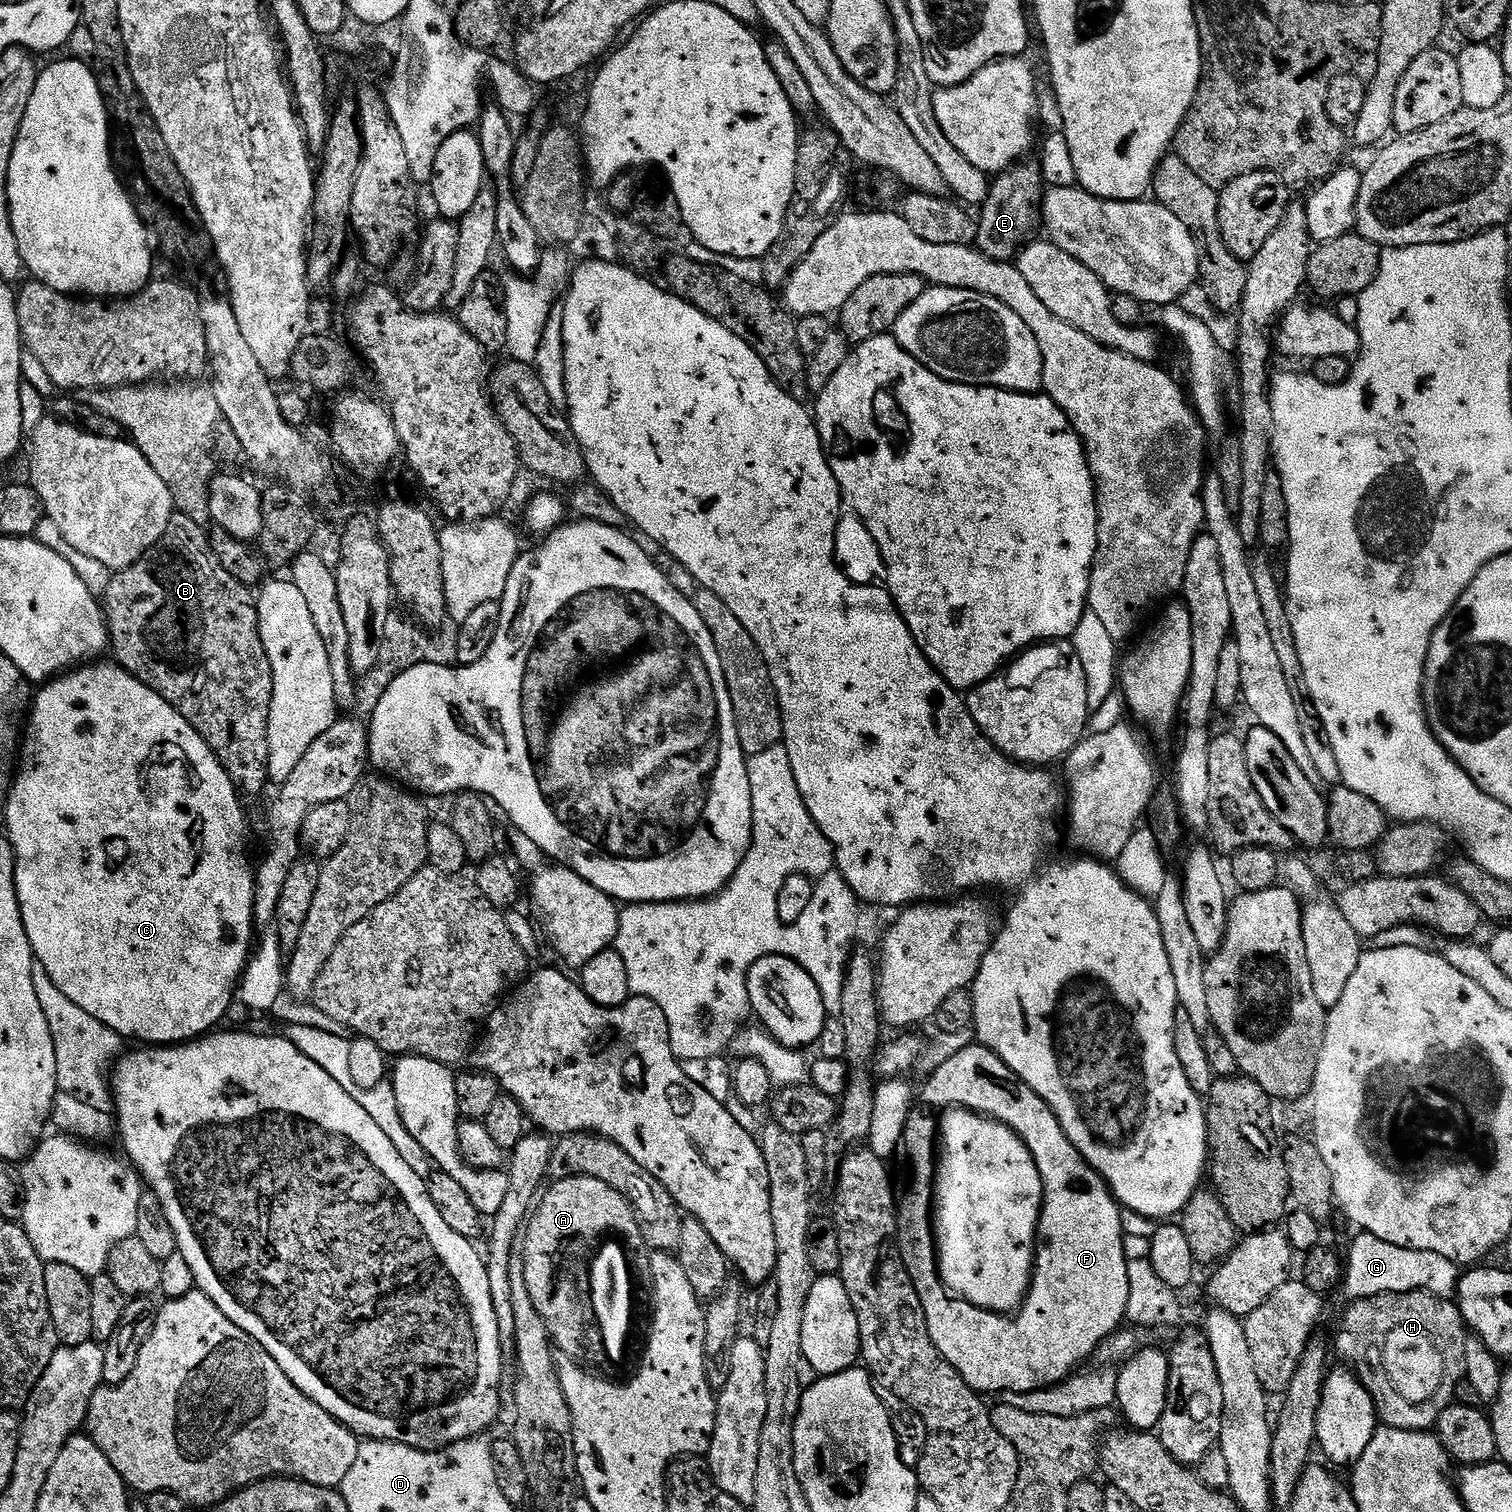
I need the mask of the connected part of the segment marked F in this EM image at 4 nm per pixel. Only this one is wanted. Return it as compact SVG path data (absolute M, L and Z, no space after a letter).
M979 1042L969 1043L967 1048L958 1050L958 1054L935 1065L931 1071L932 1077L924 1084L924 1100L930 1107L939 1110L949 1106L967 1108L969 1112L1000 1120L1007 1128L1018 1133L1038 1166L1038 1174L1044 1183L1044 1205L1040 1208L1040 1230L1031 1271L1032 1282L1018 1315L991 1312L953 1296L940 1278L934 1231L932 1187L936 1179L934 1157L938 1152L938 1120L937 1117L923 1116L920 1110L913 1111L906 1122L902 1152L908 1155L909 1182L916 1188L924 1189L920 1196L913 1198L912 1204L904 1199L899 1201L896 1225L900 1257L914 1282L914 1290L918 1290L930 1338L934 1346L938 1346L938 1354L942 1354L942 1358L946 1358L946 1362L950 1362L950 1366L954 1366L954 1370L958 1370L964 1381L978 1393L1038 1391L1060 1384L1079 1369L1076 1367L1083 1360L1092 1360L1100 1344L1123 1325L1120 1323L1125 1323L1130 1302L1130 1256L1124 1253L1126 1233L1122 1209L1109 1192L1108 1185L1085 1162L1082 1154L1078 1154L1074 1142L1066 1138L1054 1110L1050 1110L1050 1106L1046 1106L1046 1102L1042 1102L1042 1098L1038 1098L1038 1094L1034 1094L1034 1090L1030 1090L1030 1086L1026 1086L1026 1082L1022 1082L1018 1074L1014 1074L1014 1070L1010 1070L1010 1066L1006 1066L1006 1062L1002 1062L1002 1058L998 1058L998 1054L991 1052L987 1046Z

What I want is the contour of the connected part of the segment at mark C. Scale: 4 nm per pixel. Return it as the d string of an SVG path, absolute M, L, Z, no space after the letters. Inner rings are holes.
M92 662L87 666L65 671L63 674L47 681L41 687L44 689L37 696L35 693L30 704L30 723L26 728L26 739L22 744L22 755L19 757L18 771L15 773L12 782L12 792L8 796L8 811L6 813L6 819L8 819L6 835L12 841L12 849L16 855L16 889L18 890L18 902L22 910L22 922L26 926L26 934L30 938L30 946L35 961L45 967L46 973L50 976L50 981L54 982L54 986L58 986L58 990L62 990L66 994L66 998L70 1002L74 1002L74 1006L80 1006L82 1010L86 1010L86 1013L90 1014L92 1018L104 1023L110 1030L122 1036L125 1041L141 1040L139 1043L144 1046L179 1046L211 1033L219 1025L216 1023L227 1014L232 1000L234 1004L240 978L244 975L244 967L250 959L250 949L254 944L254 936L252 940L252 932L254 933L252 915L254 914L254 898L256 897L256 877L254 875L254 864L248 861L248 816L244 813L243 806L240 805L242 796L235 782L230 779L228 772L220 765L218 758L210 750L210 746L206 746L206 742L194 730L194 726L190 726L190 722L186 722L186 718L182 718L182 714L178 714L174 710L174 706L167 704L158 694L154 694L154 690L147 688L141 680L134 678L119 664L115 662L109 662L109 664L96 663L100 662Z

